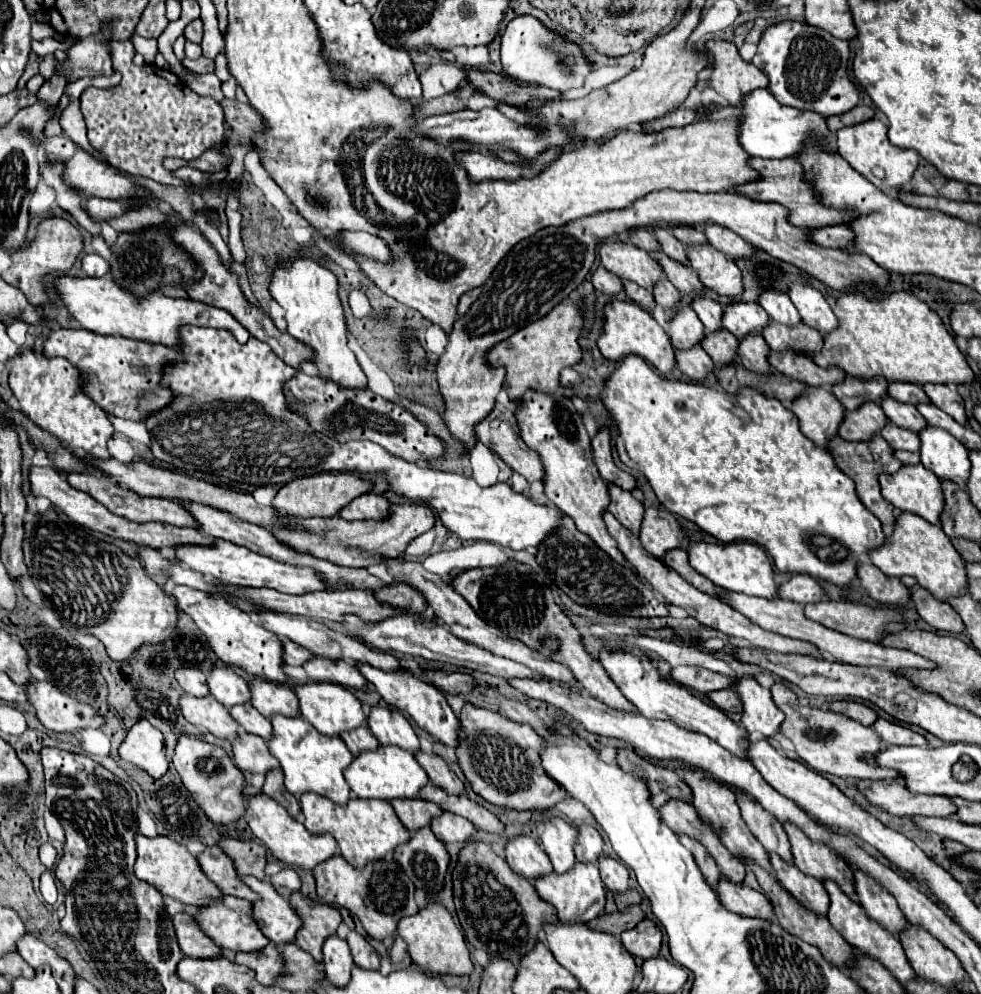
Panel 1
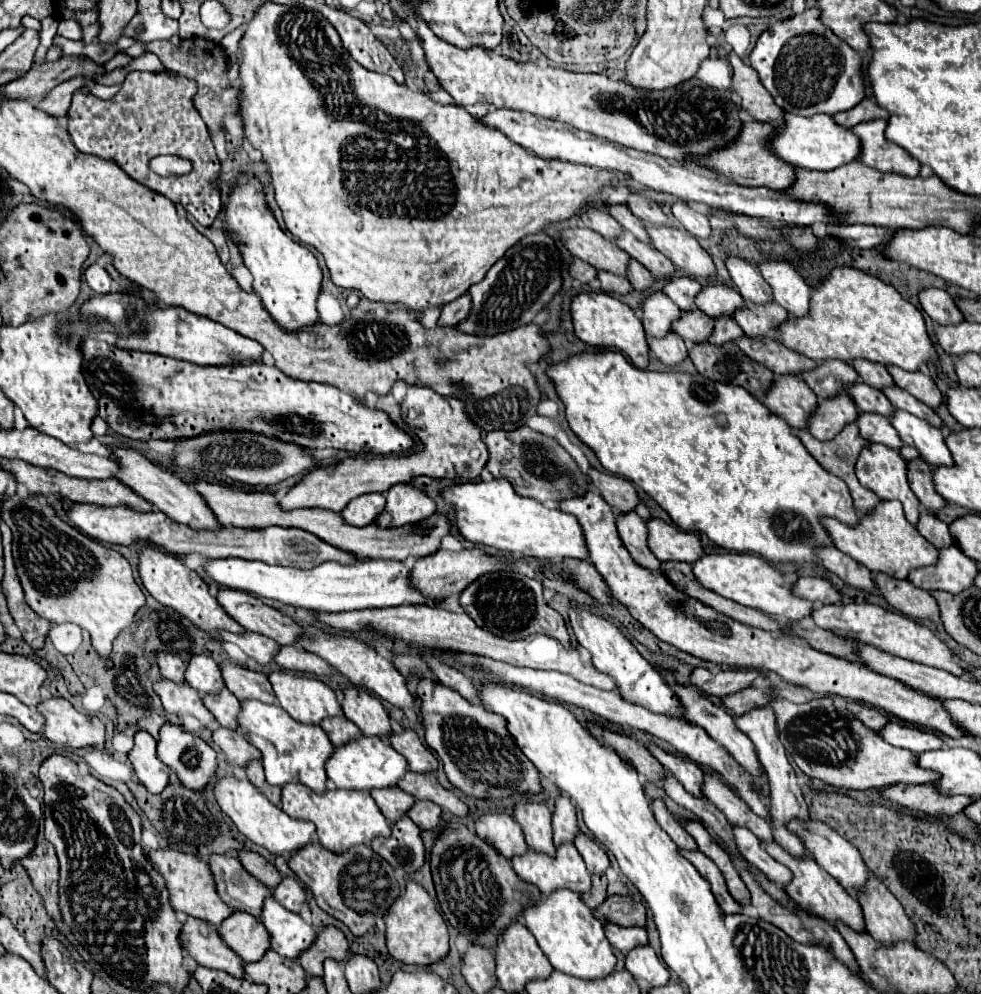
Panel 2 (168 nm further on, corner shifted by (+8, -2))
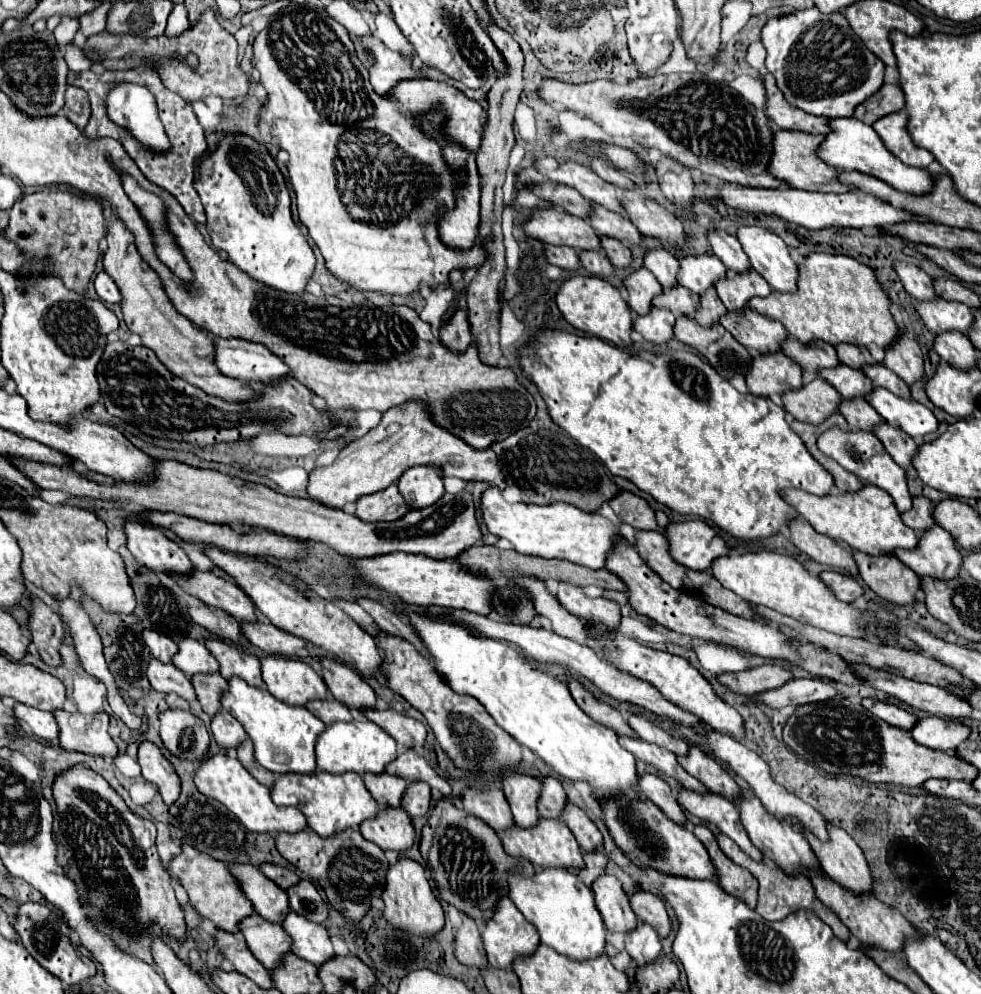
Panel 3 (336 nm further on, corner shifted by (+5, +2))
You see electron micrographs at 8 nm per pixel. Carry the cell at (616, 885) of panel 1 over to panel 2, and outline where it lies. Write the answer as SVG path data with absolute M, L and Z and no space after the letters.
M580 833L574 841L576 849L580 851L580 855L584 857L584 863L590 871L590 875L604 875L606 869L610 867L610 859L606 855L606 851L592 839L588 839L584 833Z

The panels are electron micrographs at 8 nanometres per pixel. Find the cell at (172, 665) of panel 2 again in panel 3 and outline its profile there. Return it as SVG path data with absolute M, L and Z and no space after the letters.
M143 631L143 641L147 643L147 647L151 649L151 655L163 663L171 663L173 655L177 653L177 645L173 643L173 639L169 639L167 635L163 633L157 633L157 631Z

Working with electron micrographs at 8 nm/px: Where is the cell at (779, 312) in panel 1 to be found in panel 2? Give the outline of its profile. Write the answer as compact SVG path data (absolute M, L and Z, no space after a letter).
M730 257L726 259L726 267L728 273L736 285L736 289L740 291L740 295L750 301L750 303L770 303L772 299L772 289L768 287L768 283L764 283L764 277L746 261Z

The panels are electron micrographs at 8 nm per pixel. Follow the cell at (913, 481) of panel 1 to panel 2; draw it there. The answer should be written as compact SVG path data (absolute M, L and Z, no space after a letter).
M870 443L864 447L864 451L860 453L858 457L858 463L856 463L856 477L858 481L874 491L882 501L892 501L892 499L898 499L902 505L904 505L904 513L906 513L906 519L916 525L918 523L918 517L920 517L920 501L916 499L914 491L910 489L910 483L908 483L908 463L906 459L900 457L898 451L890 449L890 447L884 447L880 443Z

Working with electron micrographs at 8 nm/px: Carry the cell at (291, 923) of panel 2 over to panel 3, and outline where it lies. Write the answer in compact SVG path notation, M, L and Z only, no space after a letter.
M291 911L287 915L287 919L283 921L283 929L293 939L291 953L299 955L301 959L321 967L323 963L327 963L335 957L335 949L331 945L329 933L323 925L309 923L307 919L303 919L295 911Z

